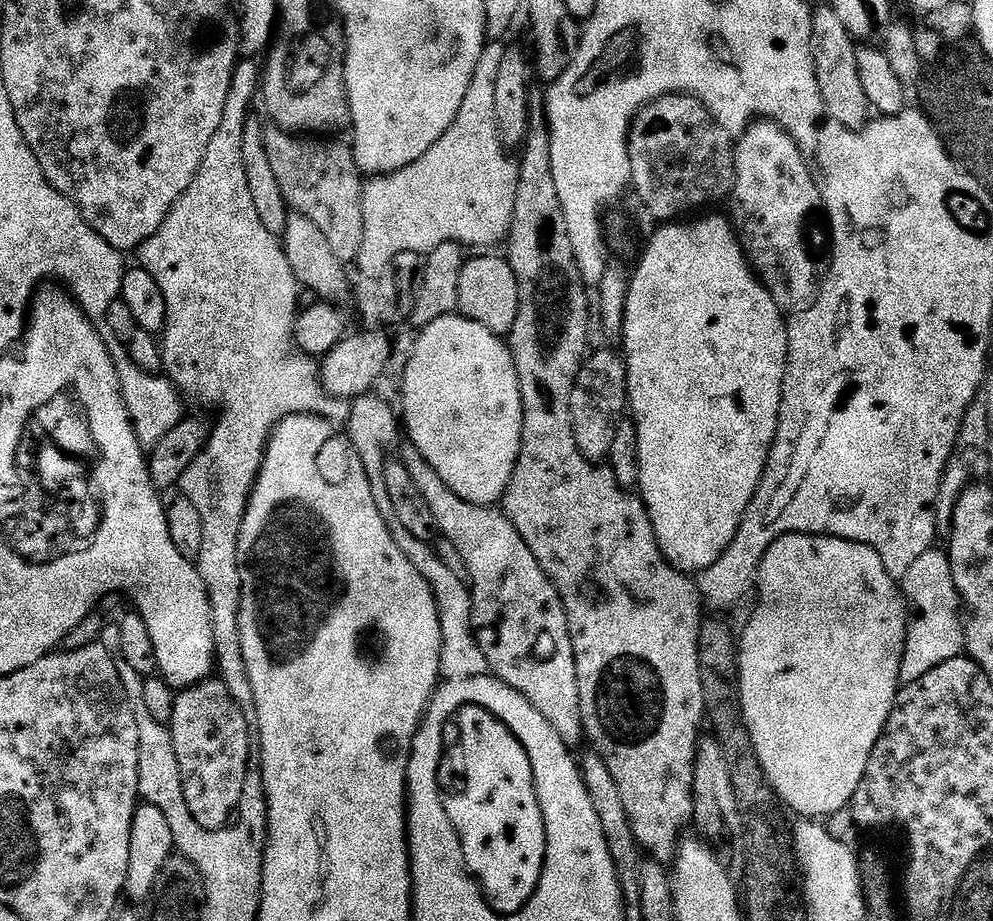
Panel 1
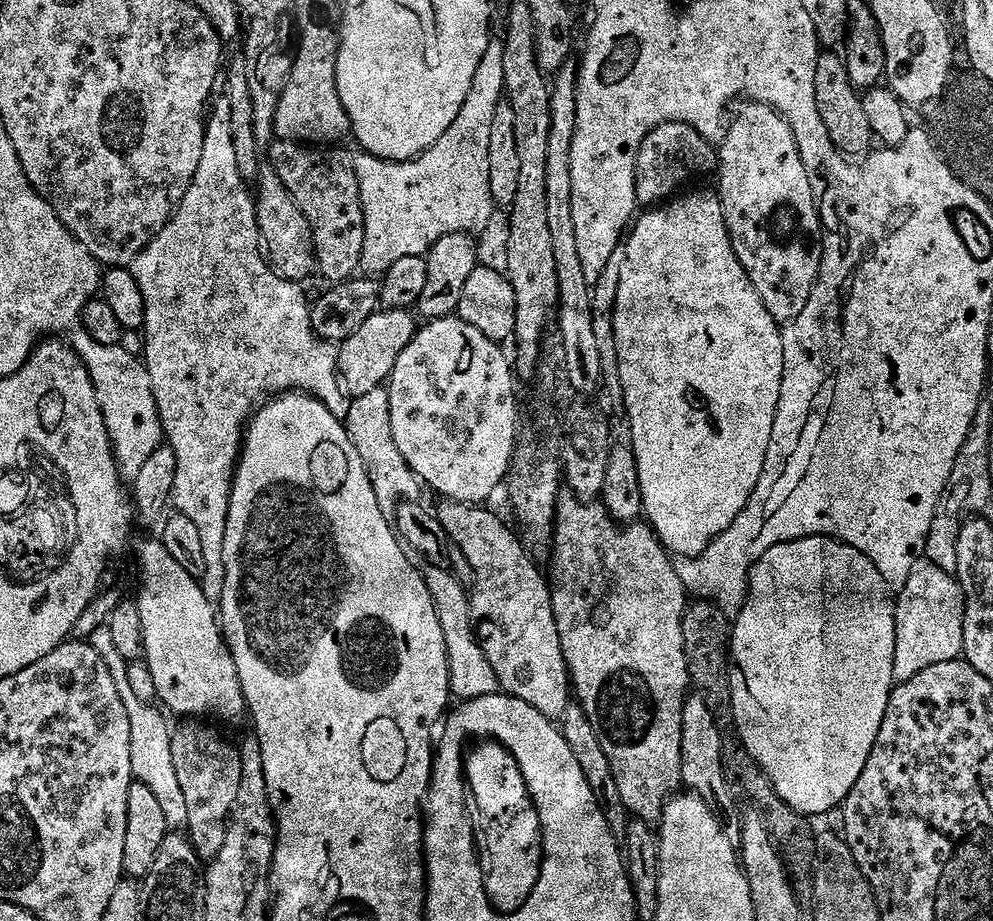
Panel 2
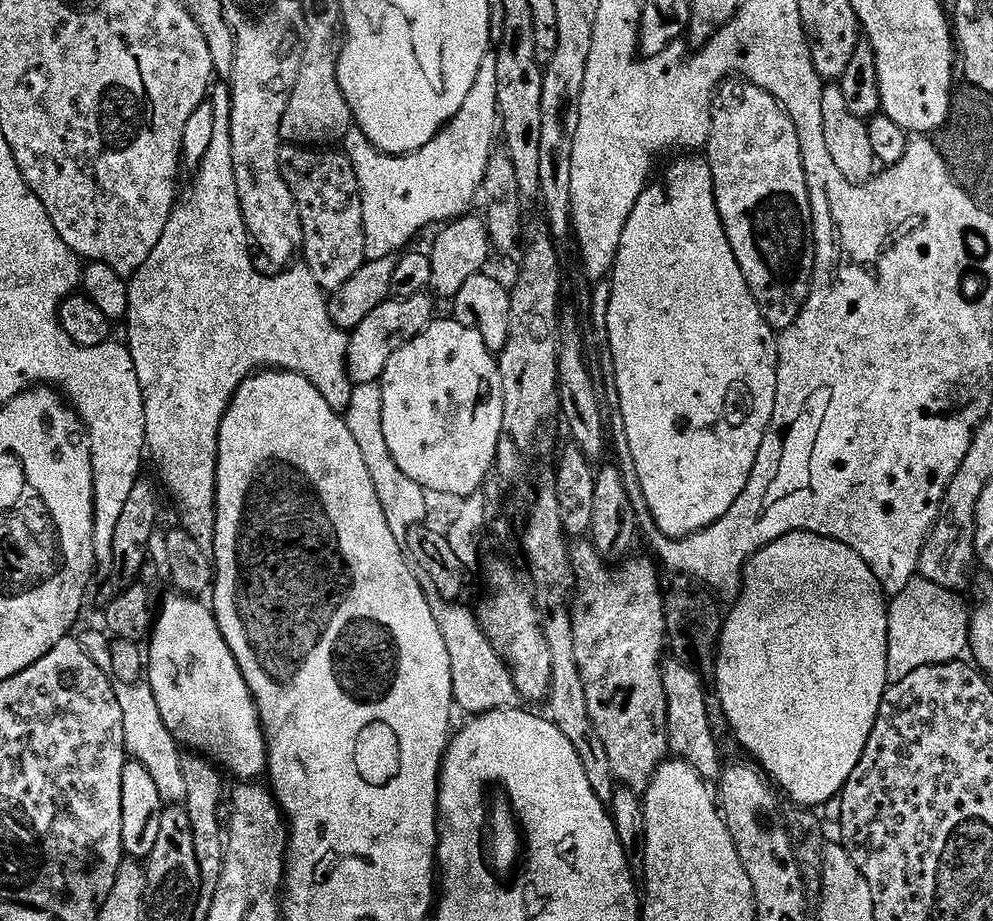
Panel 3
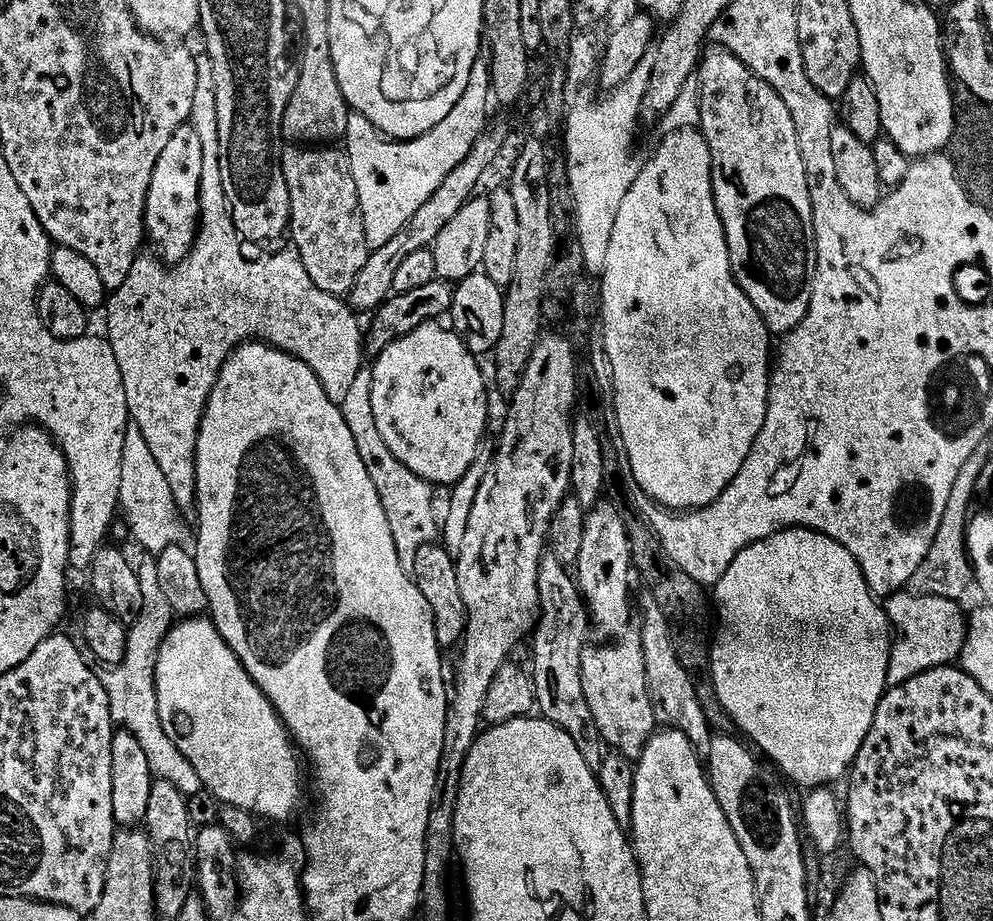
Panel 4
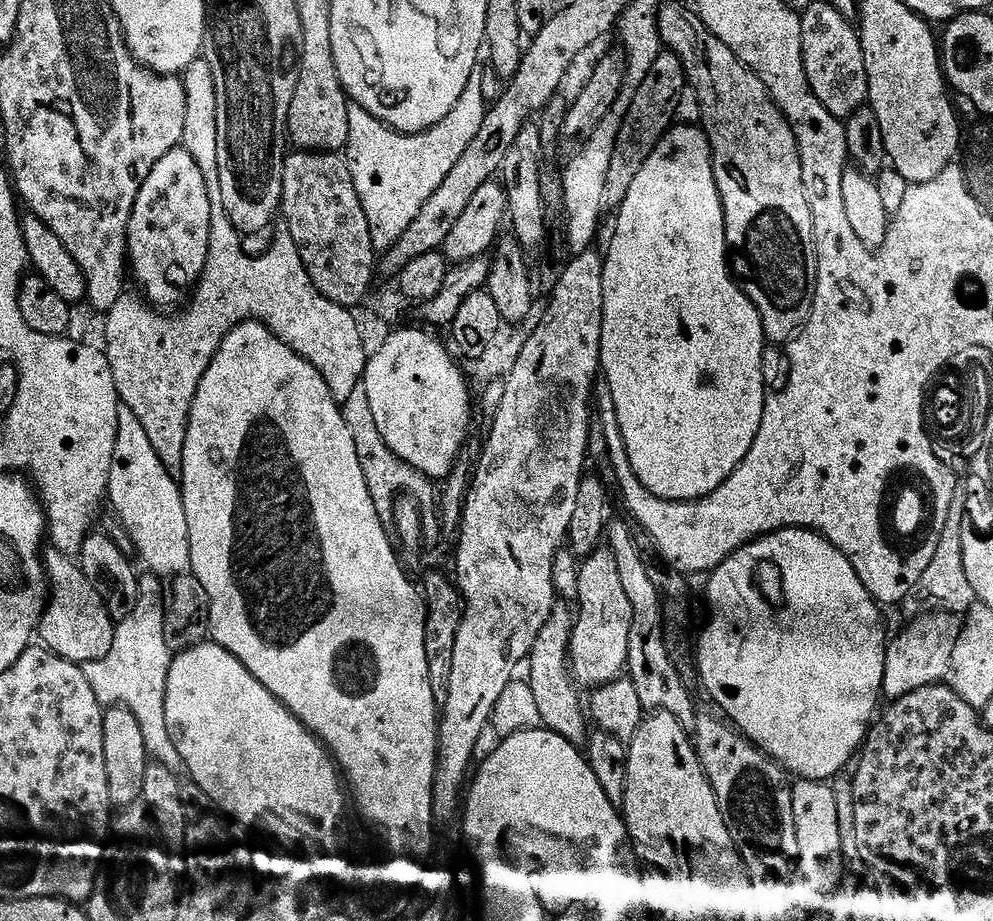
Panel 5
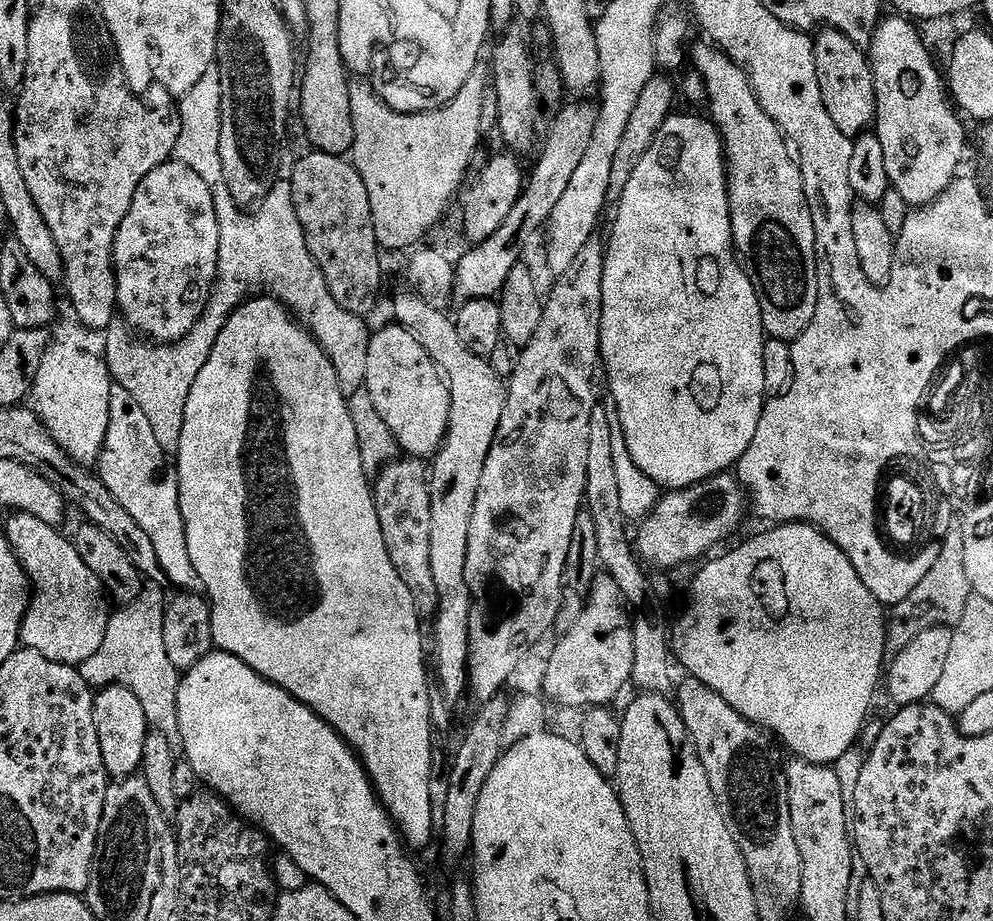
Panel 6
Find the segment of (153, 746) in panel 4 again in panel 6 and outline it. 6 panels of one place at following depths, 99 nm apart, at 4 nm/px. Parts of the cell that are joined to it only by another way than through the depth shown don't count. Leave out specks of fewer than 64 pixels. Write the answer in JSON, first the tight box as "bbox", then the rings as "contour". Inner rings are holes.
{"bbox":[79,586,181,749],"contour":[[[156,586],[145,587],[137,600],[113,611],[108,617],[106,638],[102,638],[102,646],[98,646],[98,654],[94,654],[94,658],[79,665],[79,669],[82,678],[93,690],[109,688],[111,684],[121,684],[130,689],[134,698],[138,698],[138,702],[142,702],[142,710],[146,710],[149,729],[166,734],[166,742],[170,742],[172,748],[179,749],[178,690],[180,689],[181,673],[170,662],[170,658],[166,658],[166,638],[162,638],[166,596],[163,596],[160,591],[161,589]]]}

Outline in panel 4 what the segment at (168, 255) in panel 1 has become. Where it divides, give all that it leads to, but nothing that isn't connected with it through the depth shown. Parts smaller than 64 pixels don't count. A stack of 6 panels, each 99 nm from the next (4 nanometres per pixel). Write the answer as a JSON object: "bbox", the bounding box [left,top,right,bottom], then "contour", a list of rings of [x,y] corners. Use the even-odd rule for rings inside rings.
{"bbox":[106,54,366,514],"contour":[[[208,54],[204,57],[201,55],[196,61],[199,78],[190,121],[198,138],[202,138],[204,150],[202,227],[196,238],[196,247],[189,252],[187,259],[173,267],[176,268],[173,272],[167,272],[159,259],[137,259],[136,265],[128,272],[126,282],[115,289],[113,296],[116,297],[113,300],[111,297],[107,309],[106,340],[112,345],[122,370],[131,423],[139,428],[142,438],[146,438],[146,446],[150,446],[154,462],[158,462],[162,474],[166,474],[166,482],[170,482],[170,490],[174,493],[174,502],[178,502],[184,514],[192,514],[196,510],[196,447],[200,423],[224,363],[240,345],[263,342],[306,362],[306,366],[318,374],[318,382],[322,382],[326,394],[335,404],[346,402],[346,394],[352,388],[354,378],[358,378],[365,367],[364,348],[366,352],[366,336],[360,333],[361,317],[341,297],[326,294],[326,290],[318,290],[318,286],[314,286],[294,246],[288,246],[285,252],[278,253],[265,264],[251,264],[244,257],[222,186],[220,139],[216,136],[218,94],[212,66],[213,57]]]}

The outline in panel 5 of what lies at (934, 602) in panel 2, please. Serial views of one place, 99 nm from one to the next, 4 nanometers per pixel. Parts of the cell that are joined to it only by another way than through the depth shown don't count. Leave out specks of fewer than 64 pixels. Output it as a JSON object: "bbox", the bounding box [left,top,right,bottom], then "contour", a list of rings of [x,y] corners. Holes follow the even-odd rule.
{"bbox":[882,612,962,701],"contour":[[[926,612],[911,623],[896,637],[893,635],[888,646],[882,692],[889,701],[902,698],[922,686],[941,683],[947,677],[962,627],[961,617],[955,612]]]}

